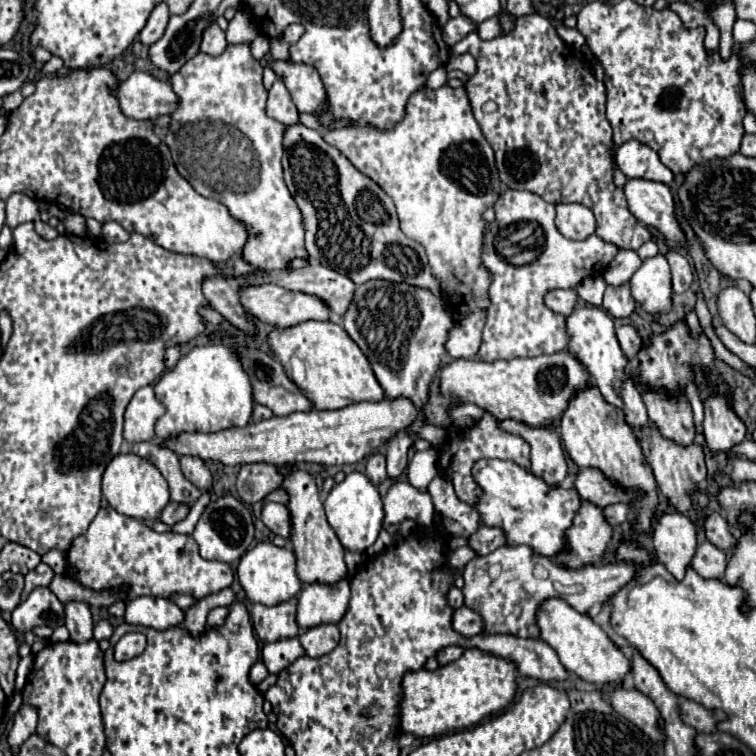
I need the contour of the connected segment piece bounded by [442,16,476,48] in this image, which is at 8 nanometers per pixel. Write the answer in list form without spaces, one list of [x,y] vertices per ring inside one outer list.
[[[458,16],[458,18],[450,18],[444,26],[442,26],[442,32],[444,32],[444,42],[452,48],[456,42],[460,42],[468,32],[476,30],[476,24],[472,20],[468,20],[466,16]]]

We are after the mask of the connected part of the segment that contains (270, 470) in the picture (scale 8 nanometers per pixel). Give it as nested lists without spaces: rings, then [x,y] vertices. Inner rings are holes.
[[[242,464],[236,480],[236,490],[246,504],[254,504],[262,500],[268,492],[280,486],[280,472],[272,464]]]

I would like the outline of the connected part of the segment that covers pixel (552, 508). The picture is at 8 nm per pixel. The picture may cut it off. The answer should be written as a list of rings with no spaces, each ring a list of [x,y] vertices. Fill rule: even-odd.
[[[482,458],[472,466],[472,478],[480,488],[480,498],[474,510],[480,514],[484,526],[504,530],[508,546],[530,546],[534,554],[554,558],[564,552],[564,532],[572,526],[572,516],[580,508],[580,494],[576,488],[548,486],[540,476],[518,466],[512,460]]]

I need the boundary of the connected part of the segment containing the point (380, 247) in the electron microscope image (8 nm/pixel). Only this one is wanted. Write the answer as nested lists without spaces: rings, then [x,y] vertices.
[[[292,124],[286,126],[284,138],[284,156],[282,156],[282,168],[284,168],[284,180],[286,186],[296,200],[300,212],[302,212],[302,224],[304,224],[304,244],[310,260],[314,258],[316,262],[348,276],[354,284],[364,284],[368,280],[380,278],[380,280],[392,280],[392,282],[406,282],[412,286],[428,288],[436,292],[436,296],[444,298],[440,282],[432,278],[430,268],[428,268],[428,258],[424,248],[404,236],[400,232],[398,216],[392,198],[368,176],[364,176],[338,148],[330,146],[318,130],[306,128],[304,124]]]

